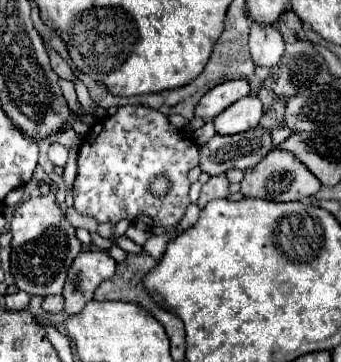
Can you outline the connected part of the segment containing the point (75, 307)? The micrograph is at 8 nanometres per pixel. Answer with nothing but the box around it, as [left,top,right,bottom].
[63,251,115,313]

